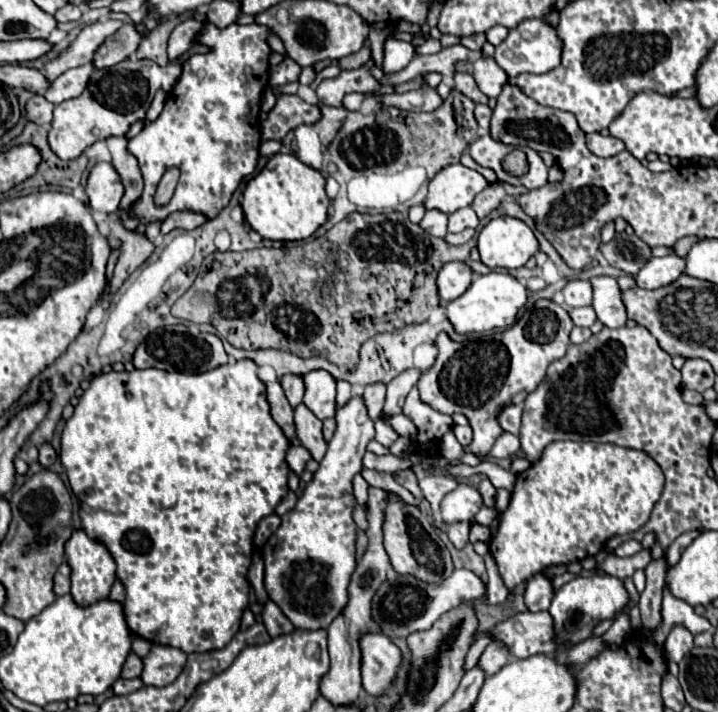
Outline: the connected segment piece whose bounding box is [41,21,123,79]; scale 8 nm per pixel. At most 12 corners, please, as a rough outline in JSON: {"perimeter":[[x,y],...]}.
{"perimeter":[[123,21],[87,25],[63,55],[41,71],[57,79],[93,55]]}

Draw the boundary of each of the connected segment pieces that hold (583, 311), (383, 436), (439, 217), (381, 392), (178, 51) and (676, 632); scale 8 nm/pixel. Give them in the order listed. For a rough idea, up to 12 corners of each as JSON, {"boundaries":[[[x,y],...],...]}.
{"boundaries":[[[591,307],[571,309],[573,323],[591,327],[597,319]],[[381,417],[375,421],[375,441],[391,447],[399,435]],[[429,209],[419,225],[435,237],[447,235],[447,215]],[[371,383],[363,389],[369,417],[377,419],[385,405],[387,385]],[[197,19],[179,23],[169,37],[169,57],[187,53],[201,31]],[[675,625],[665,657],[679,663],[693,649],[693,633]]]}

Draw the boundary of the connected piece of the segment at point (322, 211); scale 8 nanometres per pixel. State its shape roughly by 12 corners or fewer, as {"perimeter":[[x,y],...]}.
{"perimeter":[[275,153],[247,183],[263,239],[307,239],[327,221],[325,177]]}

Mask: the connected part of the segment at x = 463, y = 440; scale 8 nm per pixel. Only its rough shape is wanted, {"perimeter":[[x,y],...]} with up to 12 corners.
{"perimeter":[[455,425],[453,431],[463,447],[473,441],[469,425]]}

